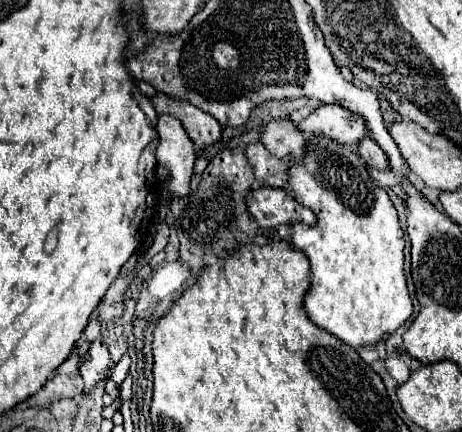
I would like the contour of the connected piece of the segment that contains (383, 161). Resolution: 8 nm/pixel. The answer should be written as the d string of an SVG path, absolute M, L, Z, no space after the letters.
M366 137L366 139L358 145L358 153L360 153L360 157L364 157L364 161L366 161L370 167L374 167L374 169L378 169L378 171L388 171L388 169L390 169L386 153L384 153L384 151L378 147L378 143L372 141L370 137Z

